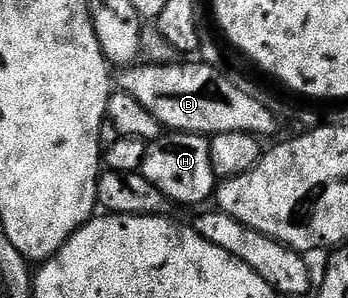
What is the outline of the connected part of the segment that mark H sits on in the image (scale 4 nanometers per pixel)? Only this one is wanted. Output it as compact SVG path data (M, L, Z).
M168 132L151 141L144 154L144 162L140 169L144 178L157 186L173 203L198 204L206 198L213 197L218 185L218 177L212 170L210 141L201 133L194 132Z

